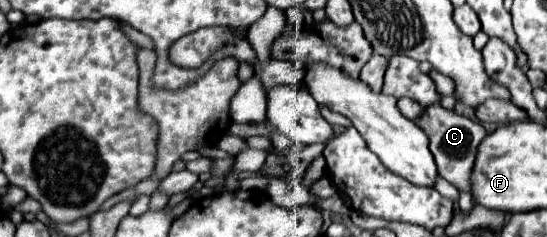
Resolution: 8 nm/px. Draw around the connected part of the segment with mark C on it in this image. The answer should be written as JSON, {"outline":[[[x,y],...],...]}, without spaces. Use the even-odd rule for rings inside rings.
{"outline":[[[440,104],[426,106],[414,122],[418,122],[418,126],[422,126],[426,136],[430,138],[430,152],[434,154],[440,176],[444,180],[448,180],[450,184],[454,184],[458,190],[464,190],[470,194],[470,170],[474,168],[474,158],[476,158],[478,146],[486,138],[484,126],[480,122],[460,116],[454,110],[448,110]]]}

